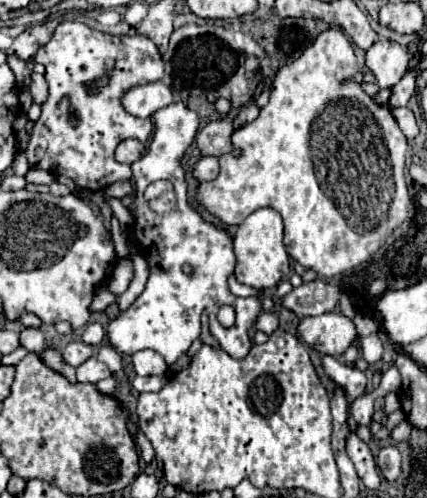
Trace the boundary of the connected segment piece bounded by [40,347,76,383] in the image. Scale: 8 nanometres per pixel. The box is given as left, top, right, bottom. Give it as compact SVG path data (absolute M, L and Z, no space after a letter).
M46 347L46 351L42 351L40 357L42 357L42 361L44 361L50 369L62 373L68 381L76 383L76 369L70 367L70 365L62 359L62 353L60 353L58 349L54 349L54 347Z

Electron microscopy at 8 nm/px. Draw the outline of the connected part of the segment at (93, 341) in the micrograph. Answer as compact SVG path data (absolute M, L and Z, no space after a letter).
M90 323L82 335L82 341L88 345L100 345L104 339L104 327L100 323Z

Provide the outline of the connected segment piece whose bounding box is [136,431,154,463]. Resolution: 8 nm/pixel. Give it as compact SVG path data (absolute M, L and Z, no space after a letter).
M142 431L138 433L138 437L136 437L136 441L138 441L138 447L140 447L140 453L142 453L142 459L146 461L146 463L150 463L152 459L154 459L154 449L152 449L152 445L150 445L150 441L142 435Z

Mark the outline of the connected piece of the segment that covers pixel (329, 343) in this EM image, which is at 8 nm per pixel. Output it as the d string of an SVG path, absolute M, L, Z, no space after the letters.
M324 313L318 317L302 317L298 323L298 335L304 343L322 355L342 355L358 333L354 323L340 313Z

